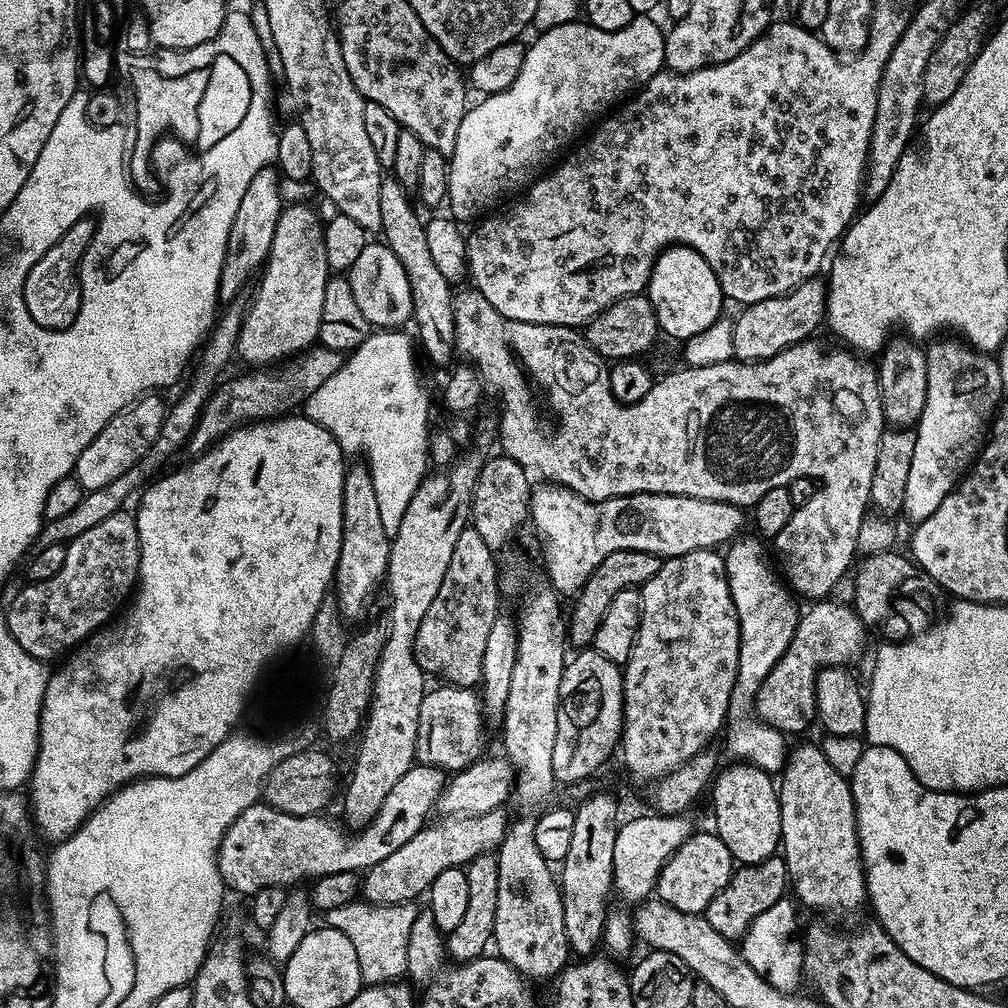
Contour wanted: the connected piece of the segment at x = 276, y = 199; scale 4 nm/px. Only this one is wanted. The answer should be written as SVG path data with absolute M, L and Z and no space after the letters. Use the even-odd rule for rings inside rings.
M269 166L258 170L254 178L250 178L250 186L246 186L246 194L242 194L242 202L234 214L234 222L230 225L230 234L226 237L226 258L222 262L222 274L218 278L218 297L221 301L231 302L241 295L240 291L248 284L248 279L255 277L264 261L270 254L270 246L274 242L274 230L278 226L278 218L282 211L280 204L280 184L282 177L275 167Z

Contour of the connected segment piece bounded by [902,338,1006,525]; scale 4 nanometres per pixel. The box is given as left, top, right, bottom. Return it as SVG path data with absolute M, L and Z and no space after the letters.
M940 338L932 343L926 348L928 354L926 406L922 406L922 418L914 428L916 433L914 462L910 462L910 478L906 478L906 498L902 509L903 515L908 515L913 525L922 523L930 514L934 514L934 510L942 506L944 499L971 469L1002 403L1000 395L1005 395L1006 392L1002 386L1000 365L989 353L973 348L960 338Z

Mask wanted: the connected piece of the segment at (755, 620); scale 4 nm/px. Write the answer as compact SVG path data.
M746 535L732 540L727 545L728 552L723 553L726 578L740 623L740 649L722 737L724 736L724 752L729 756L729 761L753 764L763 772L776 774L783 769L784 762L788 759L790 744L784 741L787 740L785 733L756 715L756 699L760 684L766 680L766 674L770 674L782 654L786 654L802 612L801 609L796 609L798 600L788 584L781 579L776 568L774 570L768 565L768 560L764 557L765 541L755 535Z

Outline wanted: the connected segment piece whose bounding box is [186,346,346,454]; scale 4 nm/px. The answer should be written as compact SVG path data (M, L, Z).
M313 346L308 351L300 353L299 356L291 357L275 366L264 366L259 370L249 371L252 372L249 376L240 376L237 380L225 379L212 391L212 397L206 402L196 423L196 429L193 430L192 437L188 439L187 451L192 451L192 454L205 452L207 448L211 448L213 444L220 441L226 433L233 432L238 427L249 422L263 422L269 418L279 418L299 409L296 407L299 404L301 407L308 401L310 394L314 394L314 390L318 390L318 386L322 386L326 378L331 378L342 367L345 359L345 353L335 352L323 346Z

